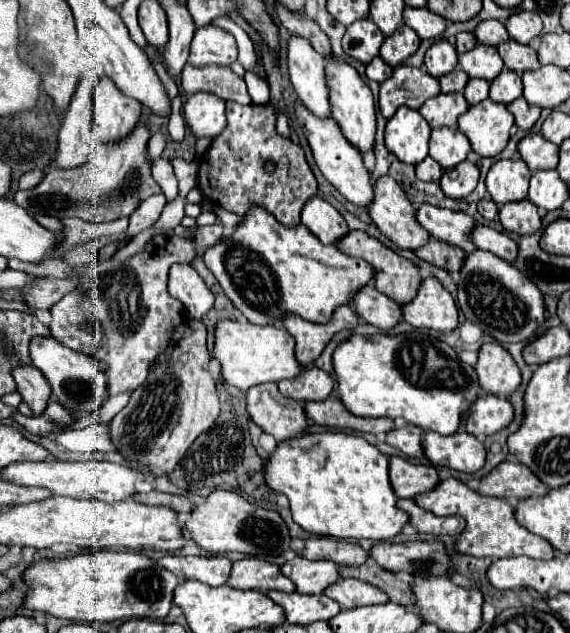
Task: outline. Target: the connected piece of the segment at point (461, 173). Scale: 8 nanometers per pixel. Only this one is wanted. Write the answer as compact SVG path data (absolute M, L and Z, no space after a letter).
M470 159L462 161L454 169L444 171L444 175L440 179L440 187L442 187L444 195L452 197L452 199L466 197L468 193L474 191L476 183L478 183L478 167Z

